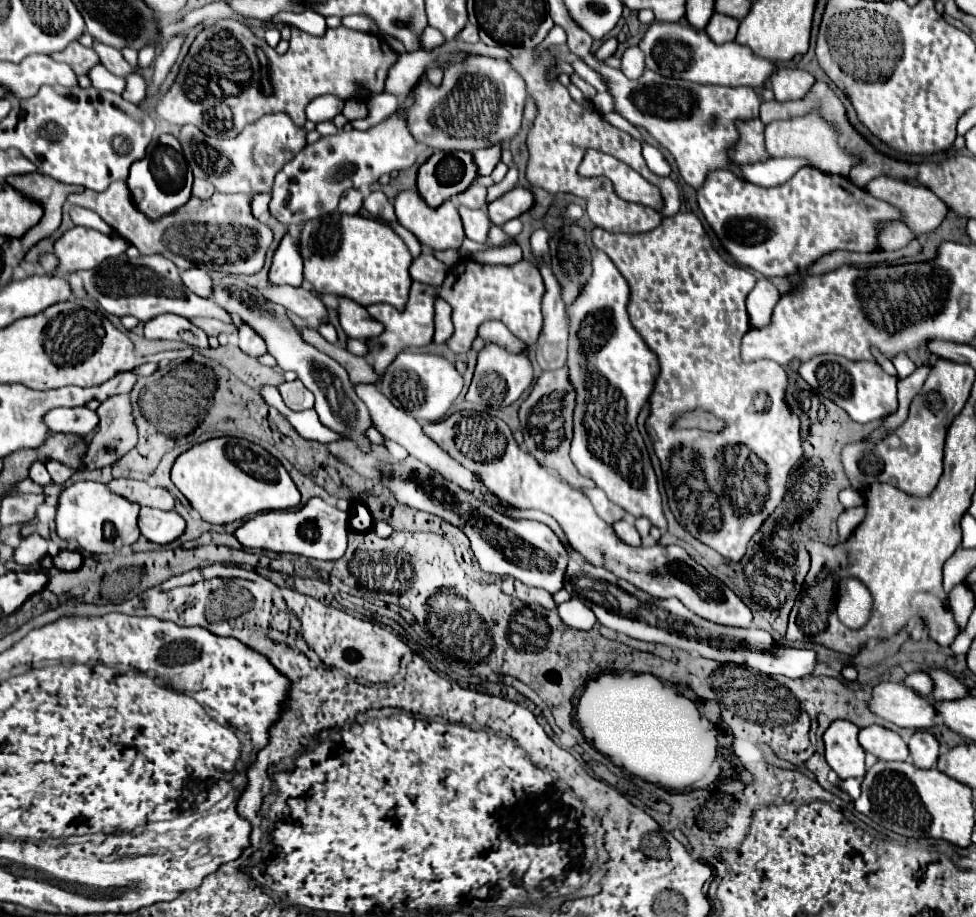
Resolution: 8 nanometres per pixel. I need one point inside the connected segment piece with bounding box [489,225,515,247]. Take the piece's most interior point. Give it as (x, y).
(496, 236)

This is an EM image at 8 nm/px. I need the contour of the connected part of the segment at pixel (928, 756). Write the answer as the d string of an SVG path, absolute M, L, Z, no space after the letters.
M917 731L909 739L911 763L919 769L933 769L937 763L937 751L939 751L939 743L929 731Z

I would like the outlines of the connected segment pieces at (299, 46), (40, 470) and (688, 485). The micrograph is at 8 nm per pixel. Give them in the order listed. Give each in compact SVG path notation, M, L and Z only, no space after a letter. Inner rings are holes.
M221 19L205 27L191 43L189 53L183 59L179 75L173 87L161 97L157 105L157 115L175 125L195 125L209 137L231 139L243 131L245 125L259 121L269 113L287 113L297 127L305 125L305 107L321 95L335 95L343 101L363 99L359 89L369 93L381 93L389 67L397 61L397 53L387 45L385 39L375 35L365 35L339 25L337 29L327 29L323 37L313 37L297 27L291 27L291 41L285 55L277 55L265 41L257 39L245 25L233 19Z
M39 461L31 465L31 469L29 469L29 477L31 477L35 483L39 483L39 485L49 485L49 483L51 483L51 477L49 477L45 465L39 463Z
M679 211L673 217L665 217L653 231L637 235L607 233L605 229L597 227L593 231L593 243L597 245L597 249L611 257L621 275L627 279L631 287L631 321L639 329L649 349L659 357L661 375L657 377L655 389L649 397L651 415L647 419L647 433L653 439L655 453L661 461L669 509L695 539L715 549L727 561L741 561L751 537L761 529L765 519L781 505L783 497L787 495L789 473L803 457L799 419L797 415L793 415L785 401L785 393L789 387L785 369L773 361L743 363L739 357L741 337L745 335L745 331L749 331L745 297L755 287L755 277L746 268L721 259L719 253L713 249L701 221L689 211ZM693 409L711 411L725 421L725 427L717 433L705 433L699 429L675 429L675 421L681 417L681 413L689 413ZM727 447L743 451L747 459L747 477L753 483L757 481L757 489L755 485L749 485L749 481L743 481L741 469L727 469ZM751 499L757 501L759 507L753 513L745 513L745 509L735 511L733 503L729 503Z

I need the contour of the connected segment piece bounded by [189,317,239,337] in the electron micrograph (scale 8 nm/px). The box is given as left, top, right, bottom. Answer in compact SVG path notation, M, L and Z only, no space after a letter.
M195 317L195 319L189 319L195 327L199 327L199 329L203 329L209 337L217 337L219 333L227 333L227 335L231 335L233 331L237 333L237 325L239 325L239 321L235 321L233 325L225 325L225 323L221 323L221 321L217 321L217 319L207 319L207 317Z

